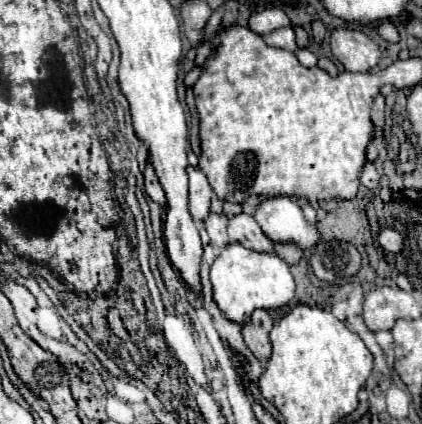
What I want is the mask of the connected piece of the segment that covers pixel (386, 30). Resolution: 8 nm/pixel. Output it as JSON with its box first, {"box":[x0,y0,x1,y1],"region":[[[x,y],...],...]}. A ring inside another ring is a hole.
{"box":[376,20,400,43],"region":[[[382,20],[376,28],[377,33],[390,43],[397,43],[400,41],[400,35],[394,24],[387,20]]]}

